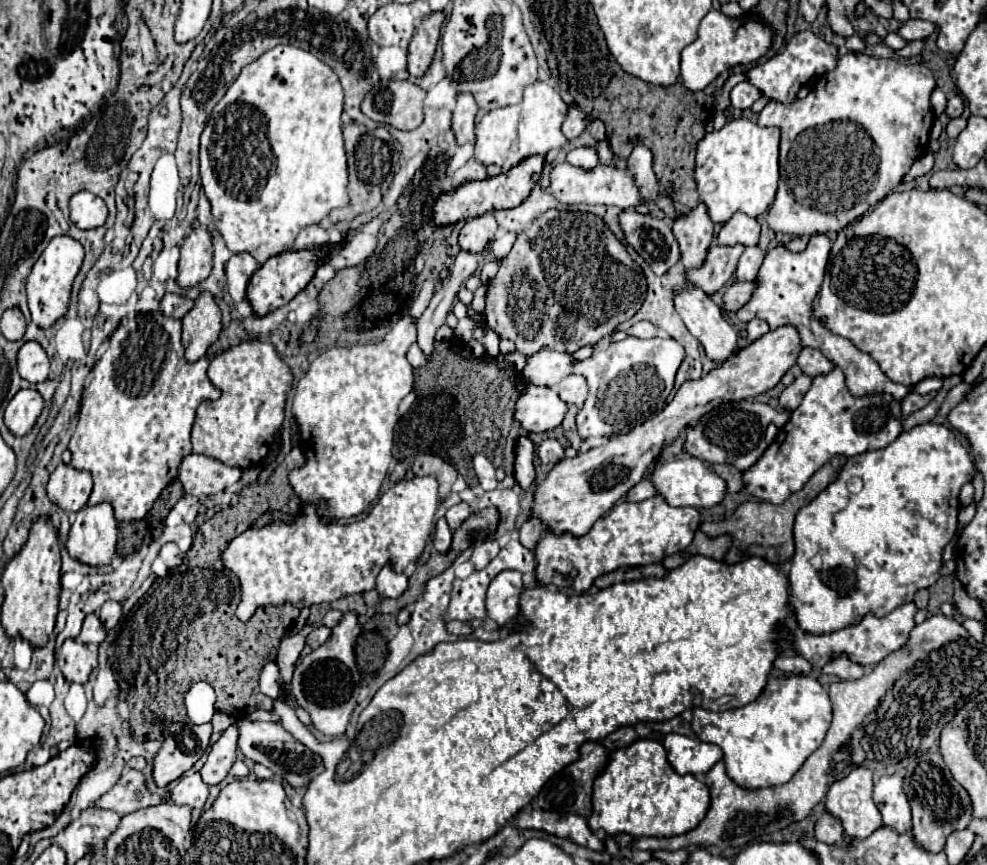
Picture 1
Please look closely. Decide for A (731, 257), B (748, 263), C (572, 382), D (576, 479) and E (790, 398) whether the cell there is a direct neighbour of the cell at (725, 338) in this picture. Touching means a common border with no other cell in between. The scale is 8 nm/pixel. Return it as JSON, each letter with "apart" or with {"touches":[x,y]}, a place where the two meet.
{"A":{"touches":[701,289]},"B":"apart","C":"apart","D":{"touches":[728,356]},"E":"apart"}

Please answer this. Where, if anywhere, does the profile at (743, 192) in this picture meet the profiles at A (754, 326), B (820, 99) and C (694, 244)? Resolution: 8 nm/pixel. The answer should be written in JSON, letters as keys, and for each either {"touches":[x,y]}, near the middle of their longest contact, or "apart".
{"A":"apart","B":{"touches":[778,159]},"C":{"touches":[707,212]}}

